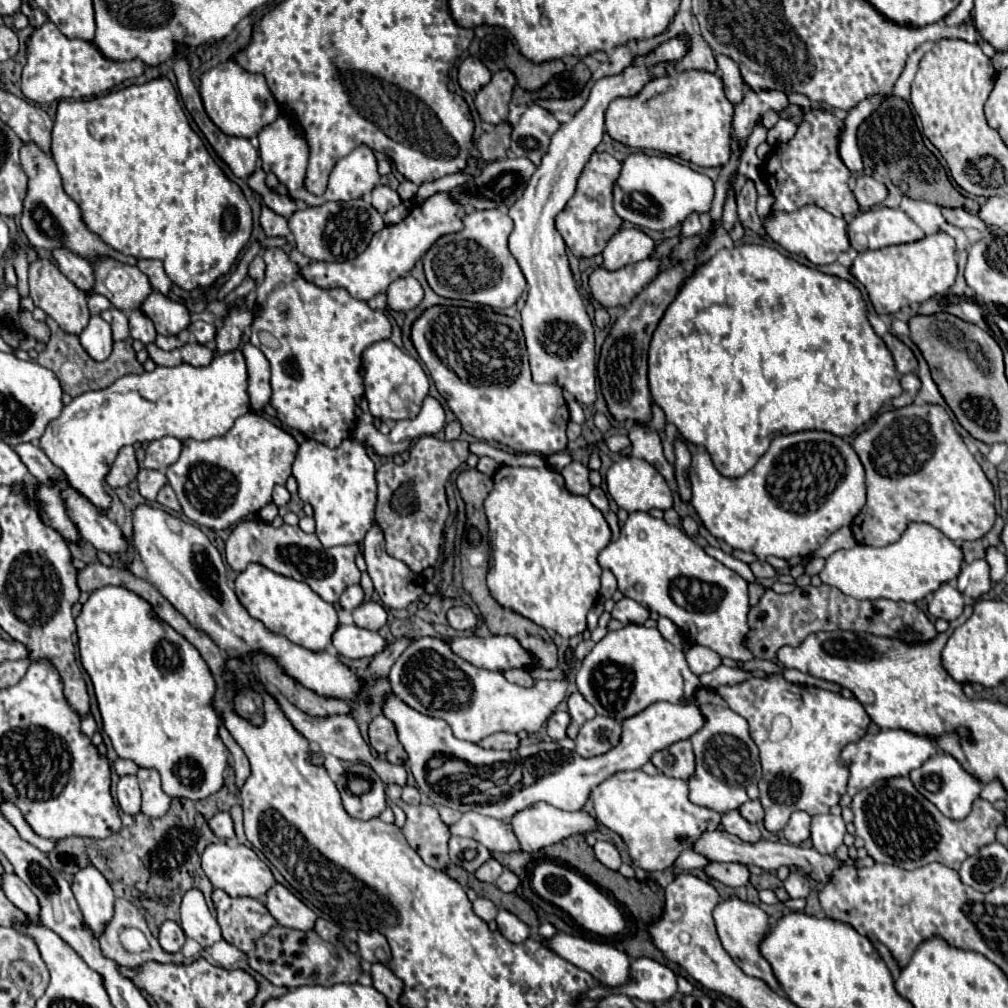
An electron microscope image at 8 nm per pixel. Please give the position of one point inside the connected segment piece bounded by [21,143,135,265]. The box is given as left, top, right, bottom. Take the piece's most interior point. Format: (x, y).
(51, 219)

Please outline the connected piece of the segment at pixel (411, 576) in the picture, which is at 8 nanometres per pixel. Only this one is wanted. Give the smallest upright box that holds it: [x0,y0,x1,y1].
[363,523,423,609]

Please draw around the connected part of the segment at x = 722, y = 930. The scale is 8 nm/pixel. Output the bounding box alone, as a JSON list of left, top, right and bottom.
[713,897,779,989]

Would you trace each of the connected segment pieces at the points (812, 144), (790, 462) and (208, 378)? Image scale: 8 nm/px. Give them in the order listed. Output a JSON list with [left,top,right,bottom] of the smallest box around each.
[[763,109,859,217],[689,431,865,559],[39,349,251,513]]

